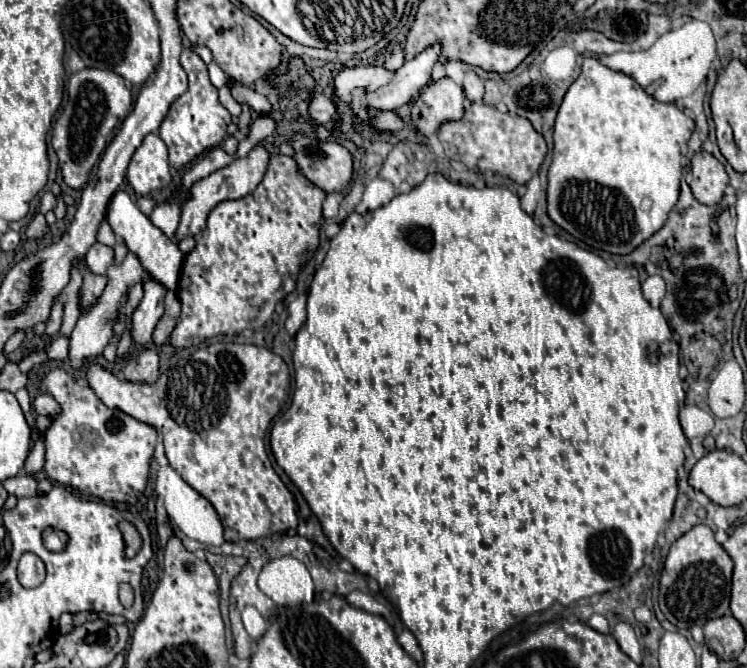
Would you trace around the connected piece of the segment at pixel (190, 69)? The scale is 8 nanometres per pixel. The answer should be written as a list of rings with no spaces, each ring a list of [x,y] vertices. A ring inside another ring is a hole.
[[[183,50],[181,66],[189,76],[189,88],[185,94],[181,94],[171,104],[171,108],[159,128],[159,138],[165,142],[165,146],[169,150],[169,164],[177,170],[181,170],[185,164],[189,164],[201,152],[219,146],[227,136],[227,126],[231,124],[231,114],[223,108],[223,104],[219,102],[219,96],[217,96],[217,88],[209,82],[205,62],[195,52]]]

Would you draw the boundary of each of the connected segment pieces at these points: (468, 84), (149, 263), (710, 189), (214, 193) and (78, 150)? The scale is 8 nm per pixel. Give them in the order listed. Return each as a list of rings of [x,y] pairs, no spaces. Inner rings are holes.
[[[467,70],[467,72],[465,72],[463,90],[465,90],[465,96],[467,96],[469,100],[481,100],[483,94],[485,94],[485,84],[483,84],[483,80],[481,80],[473,70]]]
[[[119,190],[113,194],[109,206],[107,206],[107,222],[113,228],[113,232],[117,236],[121,236],[129,248],[129,252],[133,252],[139,260],[141,266],[145,270],[145,274],[159,282],[163,288],[167,290],[177,290],[177,282],[179,282],[179,270],[181,270],[181,262],[183,262],[183,252],[177,248],[177,244],[167,238],[129,198],[127,192]]]
[[[703,150],[693,154],[689,186],[693,190],[695,200],[707,206],[715,206],[723,198],[723,190],[727,182],[729,182],[729,176],[723,164],[715,156]]]
[[[257,146],[253,148],[245,158],[235,158],[229,166],[225,168],[219,168],[215,172],[211,172],[209,176],[197,180],[189,192],[187,192],[187,198],[181,202],[181,222],[179,222],[179,228],[177,228],[177,234],[175,234],[175,240],[179,238],[185,238],[185,236],[195,236],[199,232],[203,232],[205,228],[205,220],[209,216],[209,212],[223,200],[235,200],[235,198],[243,198],[247,194],[251,194],[257,184],[263,180],[263,174],[265,174],[265,168],[267,168],[267,160],[269,160],[269,154],[265,148]]]
[[[83,68],[81,72],[75,72],[69,78],[67,94],[69,104],[65,104],[65,108],[53,124],[51,144],[59,156],[63,180],[71,188],[83,188],[89,172],[101,160],[113,132],[131,112],[133,96],[119,74],[115,74],[113,70],[99,68]]]

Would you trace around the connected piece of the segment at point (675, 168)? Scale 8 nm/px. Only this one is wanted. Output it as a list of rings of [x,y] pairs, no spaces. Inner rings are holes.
[[[585,58],[581,74],[567,90],[555,120],[553,164],[547,174],[547,210],[551,220],[593,248],[611,254],[633,252],[665,224],[667,212],[679,198],[679,182],[683,174],[681,144],[689,140],[693,128],[693,118],[677,108],[677,104],[665,104],[659,100],[655,104],[655,98],[631,76],[607,68],[597,58]]]

